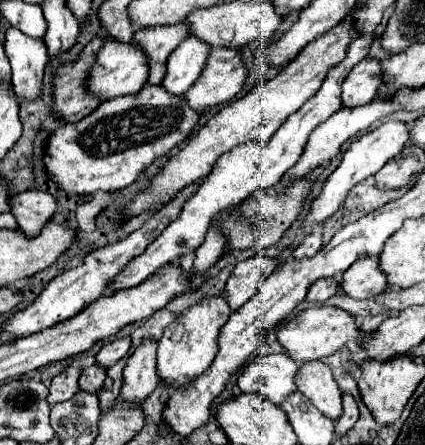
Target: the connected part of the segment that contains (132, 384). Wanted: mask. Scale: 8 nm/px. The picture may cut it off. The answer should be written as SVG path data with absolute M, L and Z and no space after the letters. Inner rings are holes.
M144 340L140 348L136 348L128 358L124 368L124 386L120 392L122 398L142 404L142 400L156 388L156 346L156 340Z

